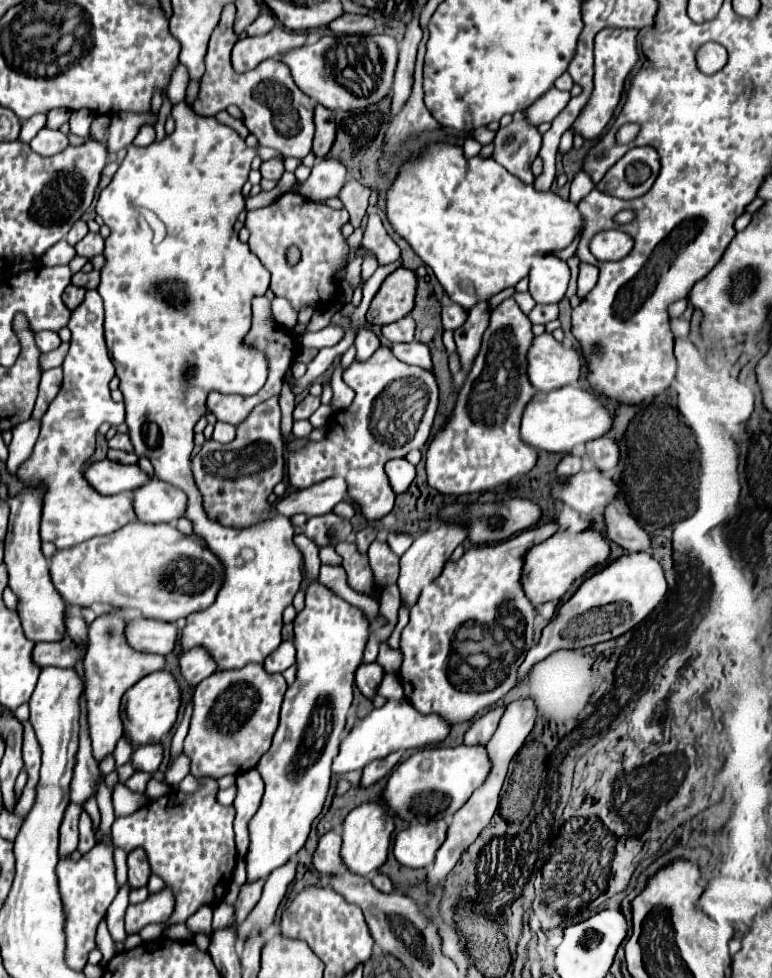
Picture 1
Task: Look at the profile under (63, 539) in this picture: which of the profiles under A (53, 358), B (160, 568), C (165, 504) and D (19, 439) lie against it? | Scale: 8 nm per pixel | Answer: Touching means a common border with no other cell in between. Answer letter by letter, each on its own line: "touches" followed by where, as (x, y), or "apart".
A: touches (66, 354)
B: touches (98, 535)
C: touches (134, 508)
D: touches (32, 449)

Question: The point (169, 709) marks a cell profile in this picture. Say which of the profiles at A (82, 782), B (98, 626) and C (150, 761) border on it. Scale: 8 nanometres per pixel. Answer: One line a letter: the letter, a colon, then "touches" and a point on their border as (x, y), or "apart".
A: apart
B: touches (128, 690)
C: touches (147, 743)

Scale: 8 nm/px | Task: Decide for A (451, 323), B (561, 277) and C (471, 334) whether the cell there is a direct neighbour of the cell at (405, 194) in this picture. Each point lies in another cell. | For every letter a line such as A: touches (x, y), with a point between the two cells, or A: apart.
A: touches (459, 306)
B: touches (534, 259)
C: touches (477, 304)

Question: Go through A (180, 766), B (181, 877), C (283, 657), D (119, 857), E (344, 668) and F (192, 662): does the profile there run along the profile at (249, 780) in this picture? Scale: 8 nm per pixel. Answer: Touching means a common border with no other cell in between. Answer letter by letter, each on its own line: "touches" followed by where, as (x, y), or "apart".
A: apart
B: touches (234, 831)
C: apart
D: apart
E: touches (256, 810)
F: apart

